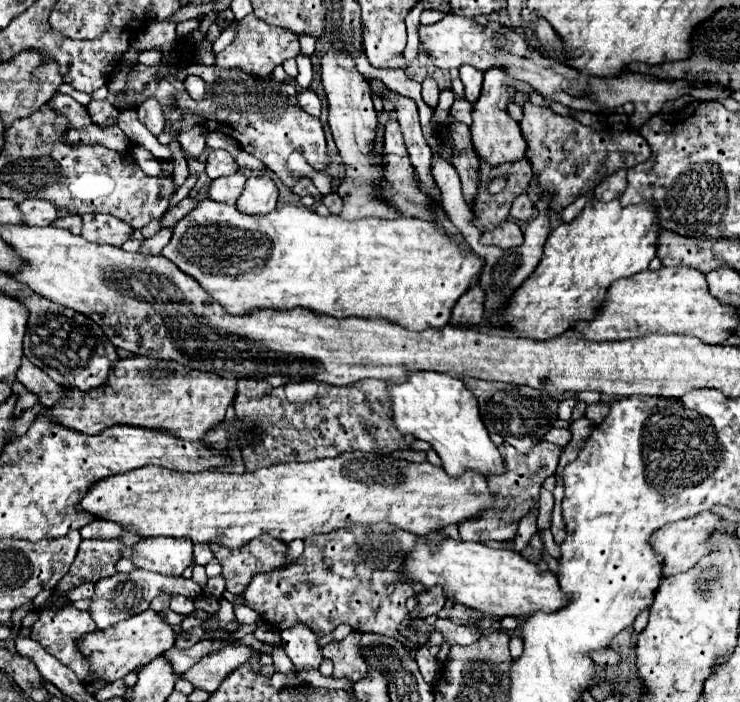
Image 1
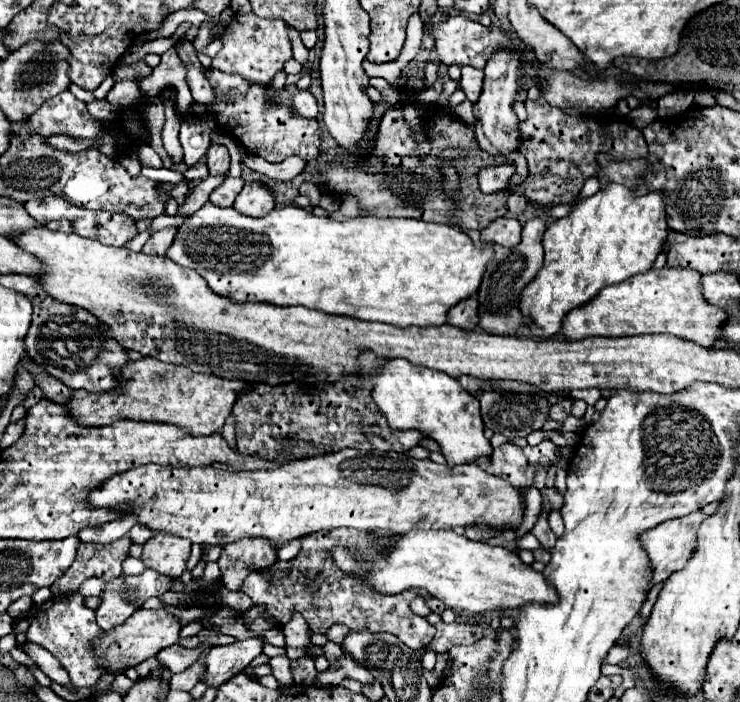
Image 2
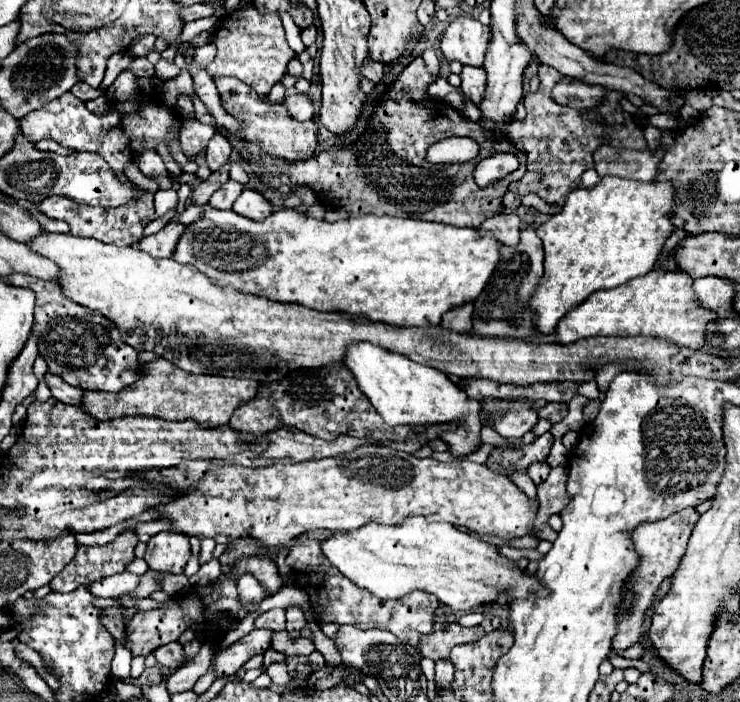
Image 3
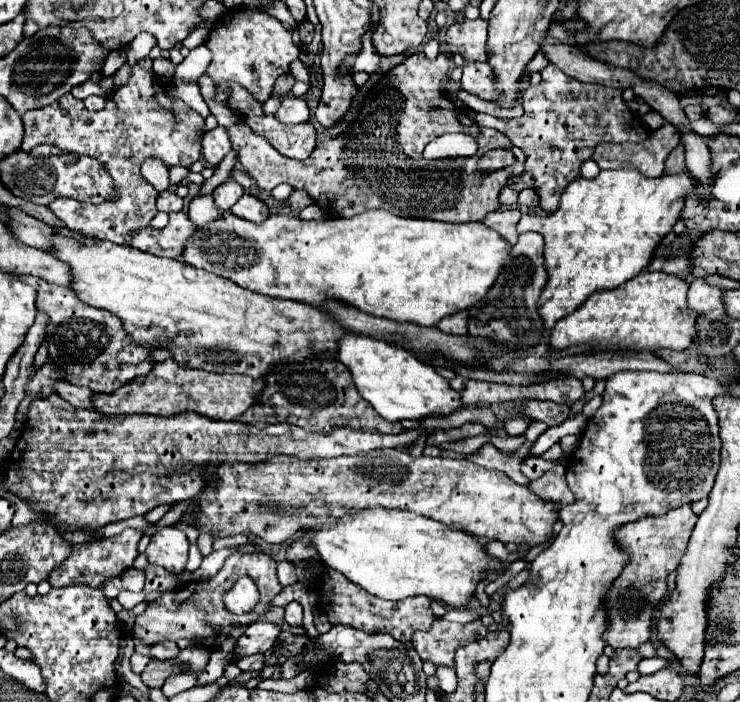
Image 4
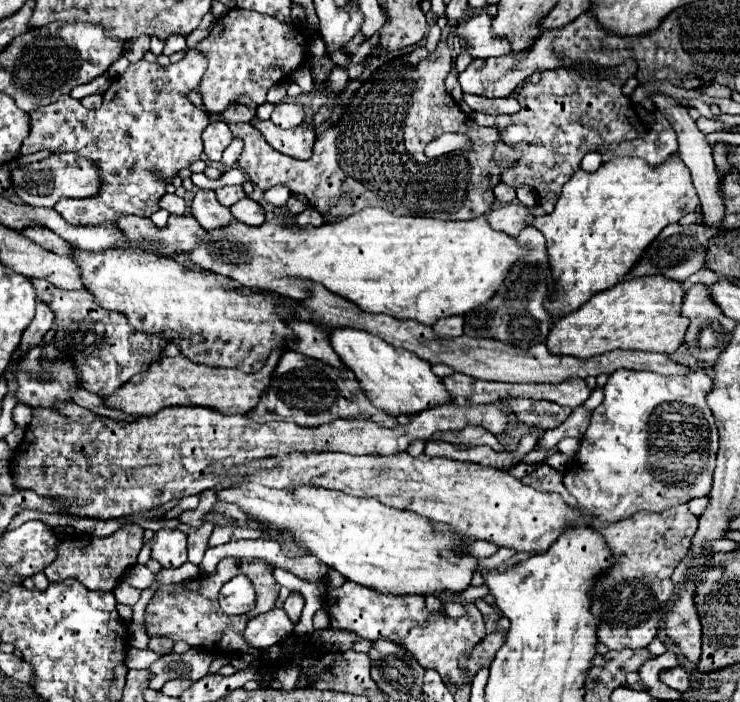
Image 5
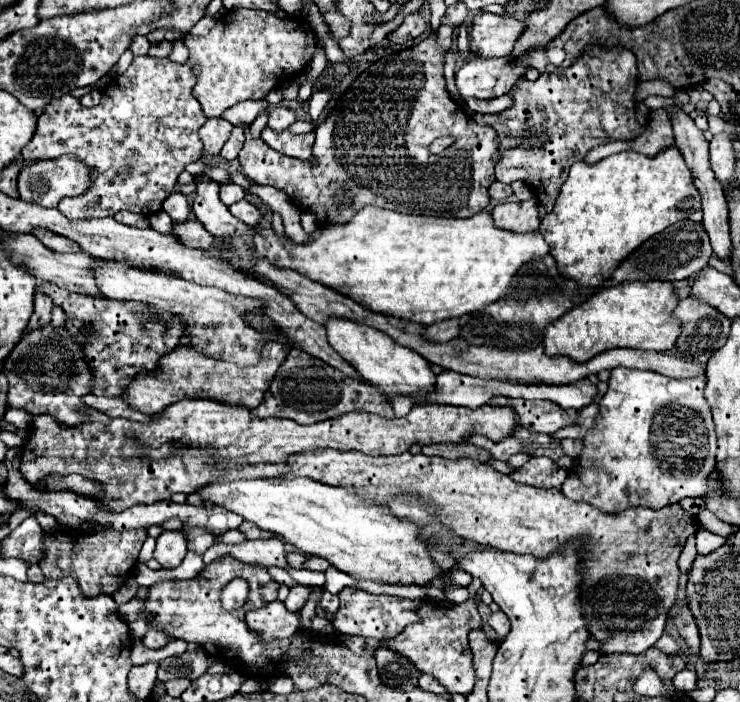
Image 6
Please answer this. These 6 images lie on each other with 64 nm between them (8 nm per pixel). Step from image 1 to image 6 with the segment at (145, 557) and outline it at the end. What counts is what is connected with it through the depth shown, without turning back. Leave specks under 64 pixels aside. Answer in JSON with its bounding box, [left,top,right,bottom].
[154,530,186,568]

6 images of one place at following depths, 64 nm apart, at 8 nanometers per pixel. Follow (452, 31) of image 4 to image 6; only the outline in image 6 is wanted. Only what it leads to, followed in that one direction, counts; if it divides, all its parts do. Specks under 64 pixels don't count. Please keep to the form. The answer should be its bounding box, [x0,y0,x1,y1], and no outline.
[470,14,524,58]

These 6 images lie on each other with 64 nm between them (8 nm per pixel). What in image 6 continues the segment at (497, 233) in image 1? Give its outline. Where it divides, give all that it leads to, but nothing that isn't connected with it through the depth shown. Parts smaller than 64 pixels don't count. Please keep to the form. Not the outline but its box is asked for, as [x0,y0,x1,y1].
[492,200,538,232]

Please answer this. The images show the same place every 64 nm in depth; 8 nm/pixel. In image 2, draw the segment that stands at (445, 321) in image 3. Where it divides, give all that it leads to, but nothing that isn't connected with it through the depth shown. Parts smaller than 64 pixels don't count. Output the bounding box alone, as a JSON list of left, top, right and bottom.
[448,296,478,330]

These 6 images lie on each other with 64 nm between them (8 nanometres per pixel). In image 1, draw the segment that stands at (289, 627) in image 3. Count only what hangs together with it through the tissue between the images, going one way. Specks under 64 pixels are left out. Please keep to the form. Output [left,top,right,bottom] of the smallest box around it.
[282,624,322,670]

